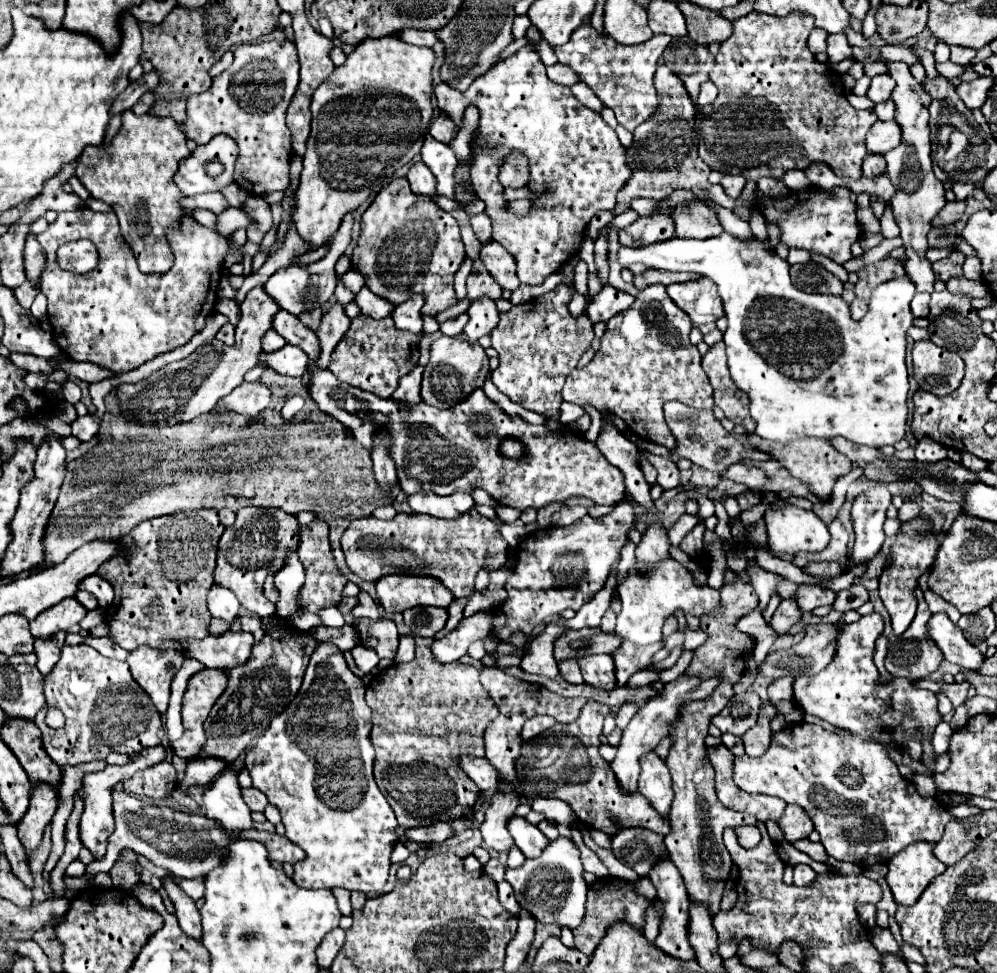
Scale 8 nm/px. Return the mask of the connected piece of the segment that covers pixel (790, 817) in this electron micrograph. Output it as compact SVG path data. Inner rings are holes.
M786 806L786 812L780 818L778 826L784 832L784 838L788 842L808 838L808 834L814 830L812 820L808 818L808 814L804 812L804 808L800 808L800 806Z

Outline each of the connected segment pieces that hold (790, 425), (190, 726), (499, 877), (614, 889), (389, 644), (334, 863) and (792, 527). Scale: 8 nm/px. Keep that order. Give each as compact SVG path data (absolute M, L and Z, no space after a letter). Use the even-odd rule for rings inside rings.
M722 232L708 240L664 240L648 248L624 248L616 252L622 268L644 264L646 268L698 272L712 278L718 286L722 306L728 318L724 344L730 376L750 398L750 416L756 420L756 434L774 442L790 442L806 436L832 440L844 436L850 442L866 446L886 446L904 440L908 430L908 372L906 372L906 332L912 326L910 300L914 284L902 276L880 284L870 298L868 314L862 320L850 316L850 306L842 296L800 292L790 282L790 264L778 254L768 254L760 242L744 244Z
M204 670L190 678L188 690L182 700L182 724L184 736L170 744L172 752L180 758L198 756L204 746L204 728L202 722L208 718L214 700L226 688L226 672L222 670Z
M490 858L488 864L484 866L484 872L494 880L494 882L502 882L504 880L504 866L496 860L496 858Z
M606 878L602 880L602 884L594 882L590 884L588 888L588 900L586 900L586 914L584 914L584 920L580 924L580 928L574 928L574 946L584 952L586 956L590 956L594 952L594 948L598 946L598 942L602 940L602 936L606 934L608 926L618 922L618 920L624 920L636 928L642 928L644 926L644 910L648 906L648 900L644 896L638 896L632 892L630 884L624 882L624 880L612 880L612 878Z
M378 618L378 620L356 620L352 628L358 632L360 644L372 648L380 658L392 660L398 648L398 630L394 620Z
M318 644L310 656L310 664L304 674L304 682L296 700L272 720L268 730L252 744L246 752L244 768L252 776L252 786L262 790L268 796L268 802L278 806L282 814L282 824L286 826L286 838L300 846L306 852L306 858L294 864L294 882L302 888L334 888L342 886L346 890L358 892L382 892L382 886L388 880L390 870L390 852L392 844L398 842L394 834L396 818L382 796L380 788L374 782L374 744L370 740L372 730L372 712L364 702L364 682L352 674L344 660L338 660L342 654L334 644ZM306 748L314 748L316 756L312 758Z
M792 504L772 506L764 514L768 548L782 554L818 552L830 542L828 526L810 510Z

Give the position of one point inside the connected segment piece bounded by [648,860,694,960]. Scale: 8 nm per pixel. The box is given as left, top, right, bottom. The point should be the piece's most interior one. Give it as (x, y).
(673, 939)

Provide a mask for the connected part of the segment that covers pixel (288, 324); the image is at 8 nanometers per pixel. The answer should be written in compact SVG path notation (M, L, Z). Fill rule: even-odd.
M284 310L276 312L276 316L274 316L274 320L272 320L272 328L274 328L288 344L300 346L300 348L308 354L310 362L316 360L316 356L320 354L320 344L318 344L316 334L314 334L310 328L306 328L306 326L304 326L296 316L292 316L290 312L284 312Z

